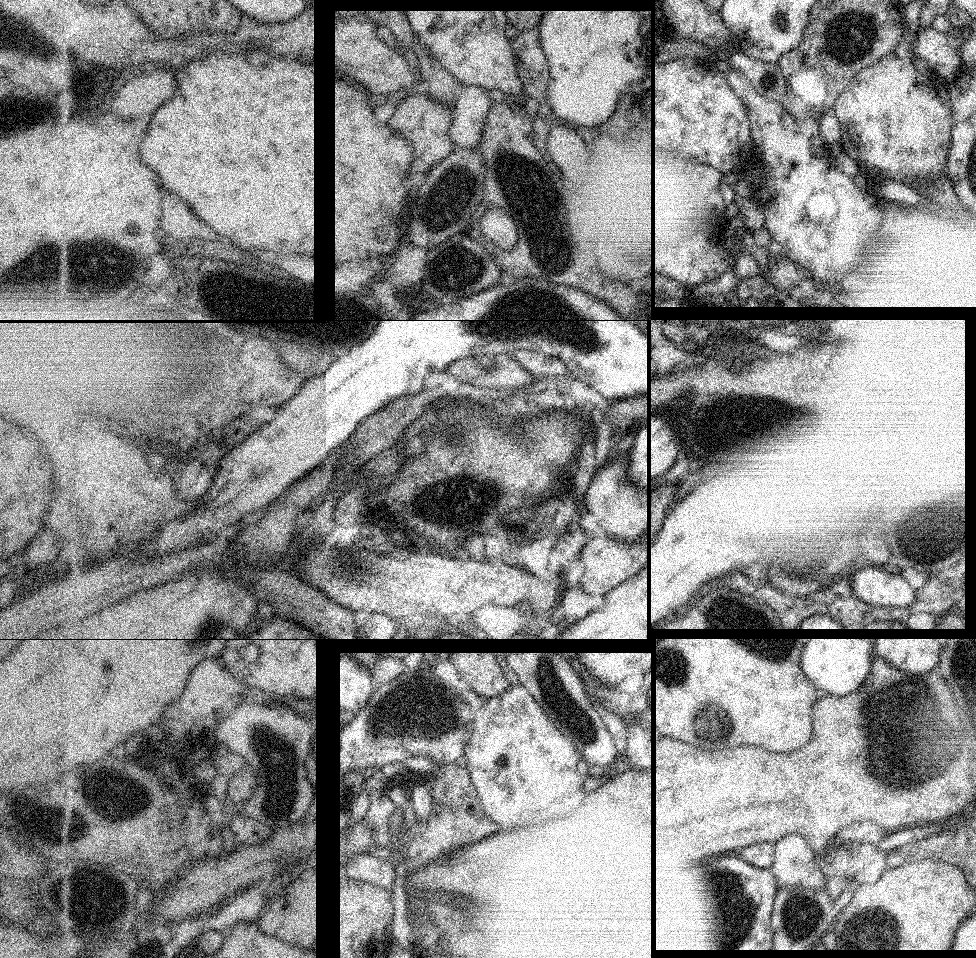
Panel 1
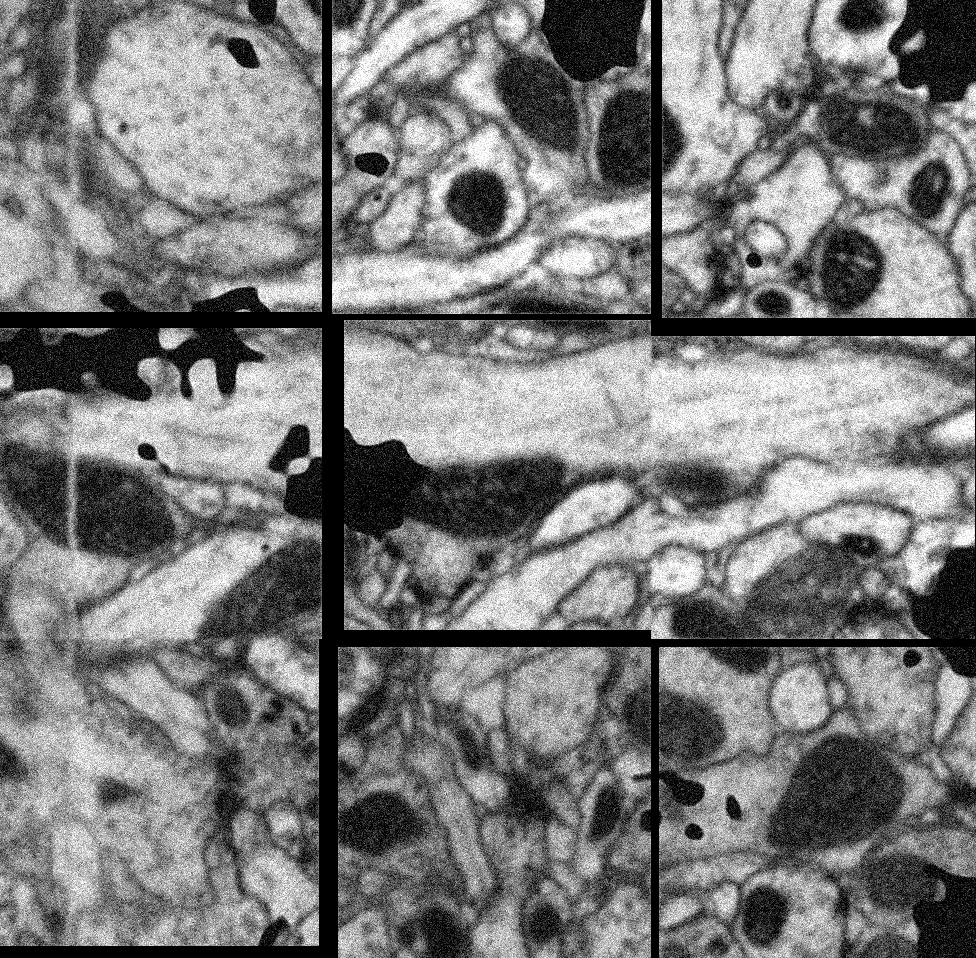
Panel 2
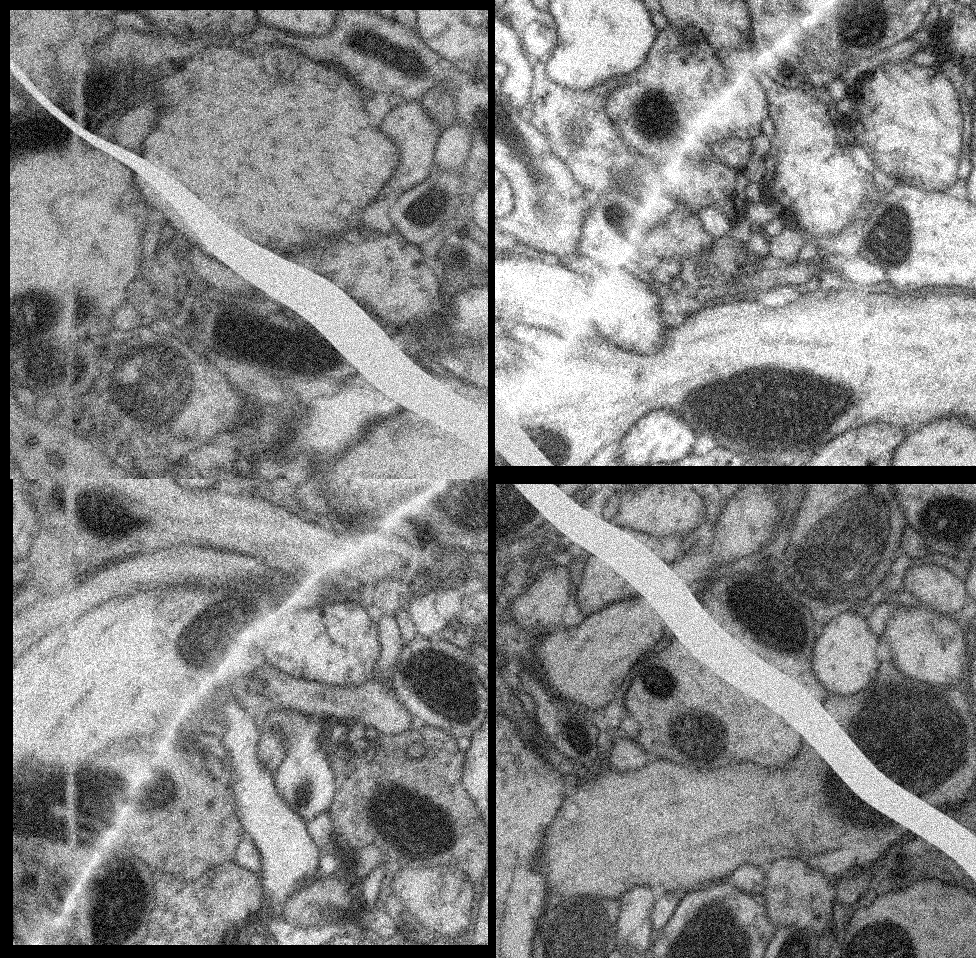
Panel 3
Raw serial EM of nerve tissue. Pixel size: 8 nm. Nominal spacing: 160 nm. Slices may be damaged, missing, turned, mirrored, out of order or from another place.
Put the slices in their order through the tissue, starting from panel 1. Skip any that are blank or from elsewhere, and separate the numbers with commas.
1, 3, 2

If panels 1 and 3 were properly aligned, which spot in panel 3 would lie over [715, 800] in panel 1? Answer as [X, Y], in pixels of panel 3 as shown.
[713, 818]

